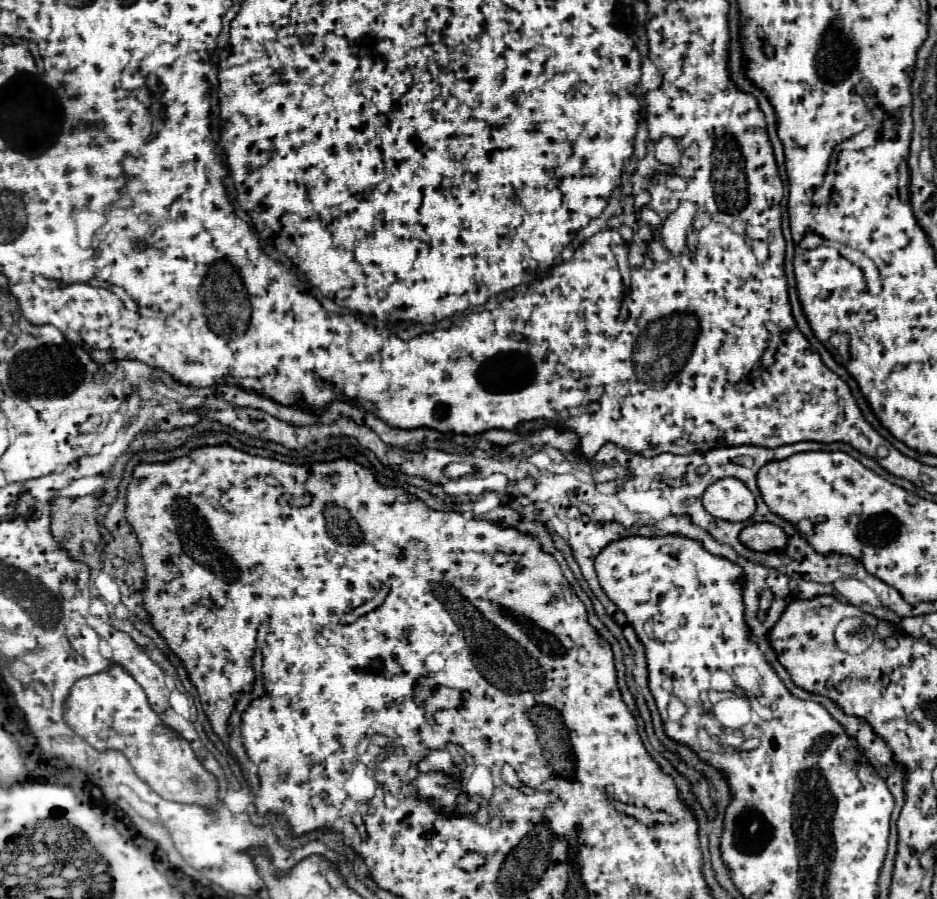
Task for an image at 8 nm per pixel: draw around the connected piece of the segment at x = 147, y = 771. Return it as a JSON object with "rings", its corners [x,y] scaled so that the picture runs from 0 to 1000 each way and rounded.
{"rings":[[[118,740],[104,751],[84,755],[74,771],[69,800],[101,833],[127,833],[140,846],[144,860],[174,889],[210,893],[219,900],[232,895],[232,867],[217,853],[202,824],[191,815],[178,806],[176,815],[170,815],[174,806],[170,795],[161,789],[153,764],[129,740]]]}

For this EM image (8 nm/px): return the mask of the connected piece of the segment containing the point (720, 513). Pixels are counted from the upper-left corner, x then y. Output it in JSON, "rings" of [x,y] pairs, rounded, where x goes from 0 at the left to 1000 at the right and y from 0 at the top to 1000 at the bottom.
{"rings":[[[782,533],[782,537],[765,537],[750,548],[750,564],[774,580],[797,580],[806,571],[806,553],[799,544]]]}

